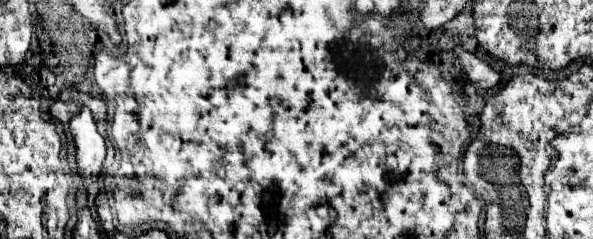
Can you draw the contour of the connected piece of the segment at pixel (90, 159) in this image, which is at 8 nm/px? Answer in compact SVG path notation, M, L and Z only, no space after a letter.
M81 108L81 112L69 120L69 128L77 146L77 168L89 190L89 206L95 206L99 194L99 172L105 160L105 140L97 132L89 108Z

